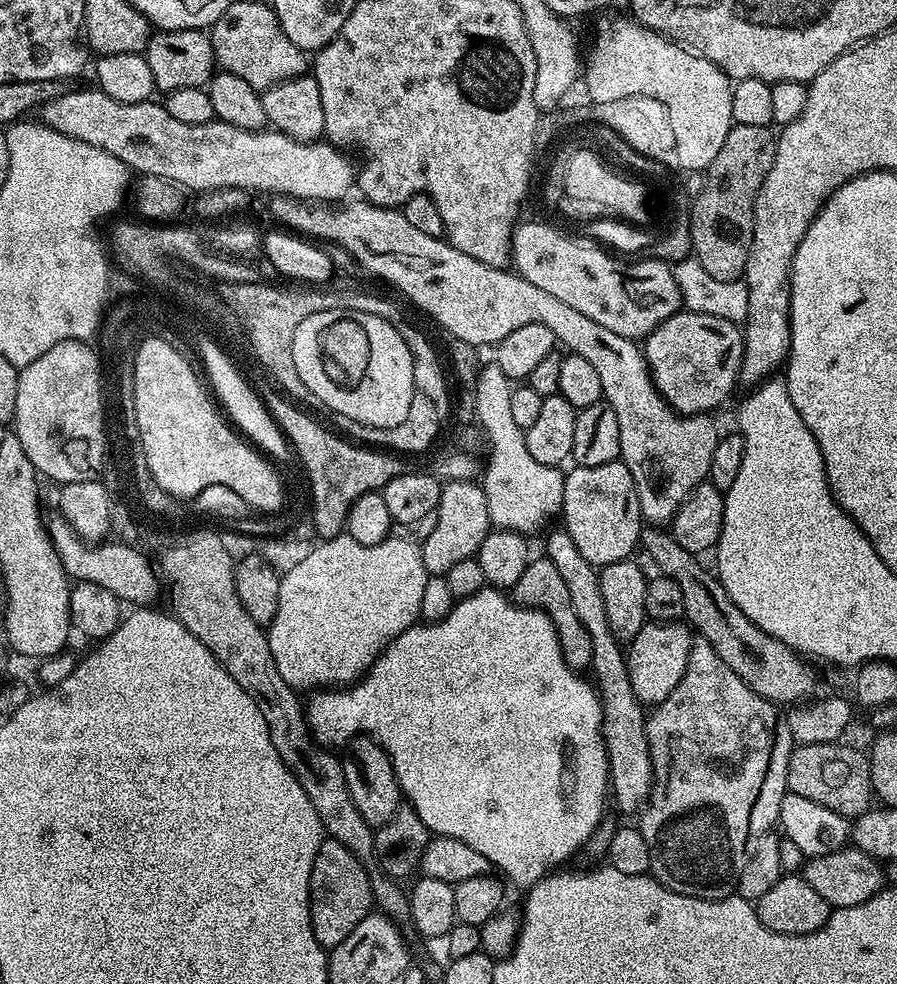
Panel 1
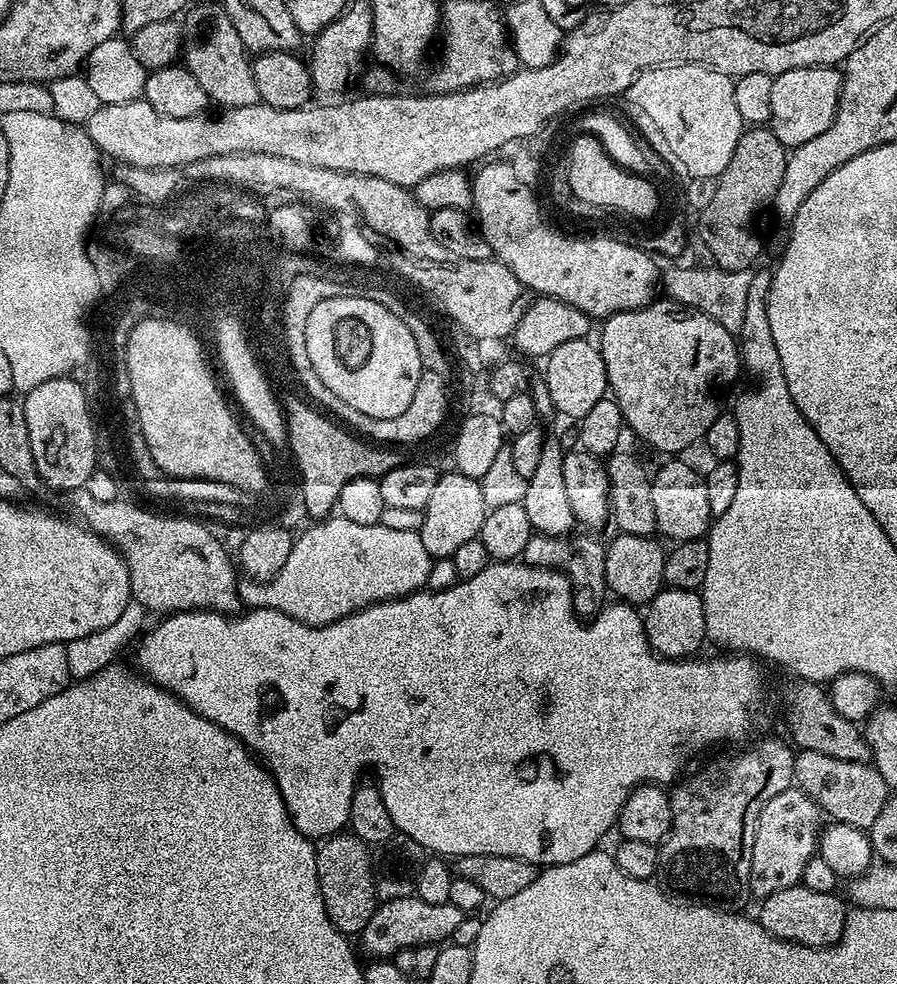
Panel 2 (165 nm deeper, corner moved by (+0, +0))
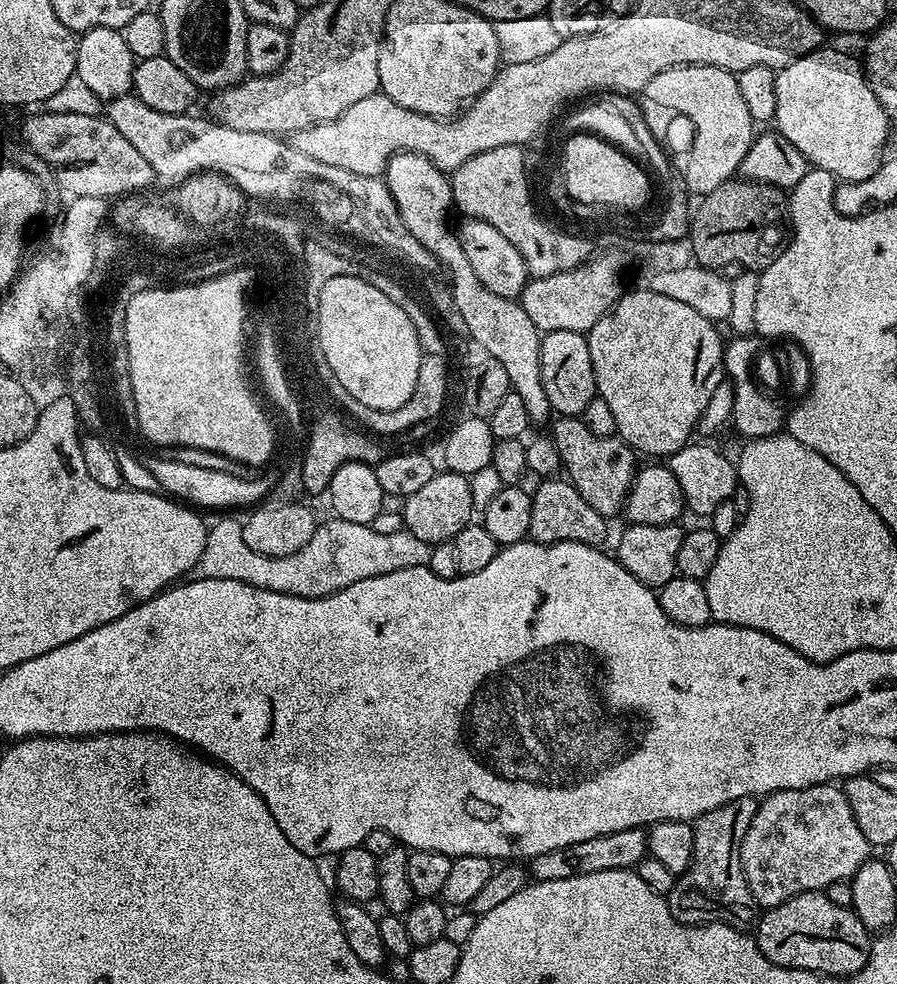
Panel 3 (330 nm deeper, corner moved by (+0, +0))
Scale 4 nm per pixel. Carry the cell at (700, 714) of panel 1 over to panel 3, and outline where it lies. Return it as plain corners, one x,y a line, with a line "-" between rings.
747,796
746,798
738,798
737,800
732,800
729,804
723,804
722,806
718,806
714,810
710,810
706,814
702,814
699,816
696,821
692,824
692,829
694,830
694,854
692,855
692,861
690,862
690,866
685,872
676,877
676,884
669,890
668,895
666,897
668,902
668,909
670,910
670,914
678,923
680,924
725,924
726,926
730,926
731,928
739,928
741,930
747,929
749,926
757,919
758,916
758,905
755,900
752,899
752,895
750,894
750,890
746,886
746,878
744,877
744,871
742,870
742,862
740,861
740,847
742,846
742,838
746,834
746,830
750,826
750,822
754,818
754,814
756,813
756,806
758,800
755,796

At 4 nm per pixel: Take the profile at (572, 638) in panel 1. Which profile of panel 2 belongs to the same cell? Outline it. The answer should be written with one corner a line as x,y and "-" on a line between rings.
534,534
530,538
530,542
526,542
526,550
522,557
523,563
534,566
535,568
554,568
561,572
568,579
572,587
572,604
575,606
577,613
581,617
588,618
593,615
601,607
600,599
606,596
608,592
608,583
606,582
606,547
605,541
599,540
599,535
584,534
588,536
576,536
577,534
569,534
566,536
541,536

